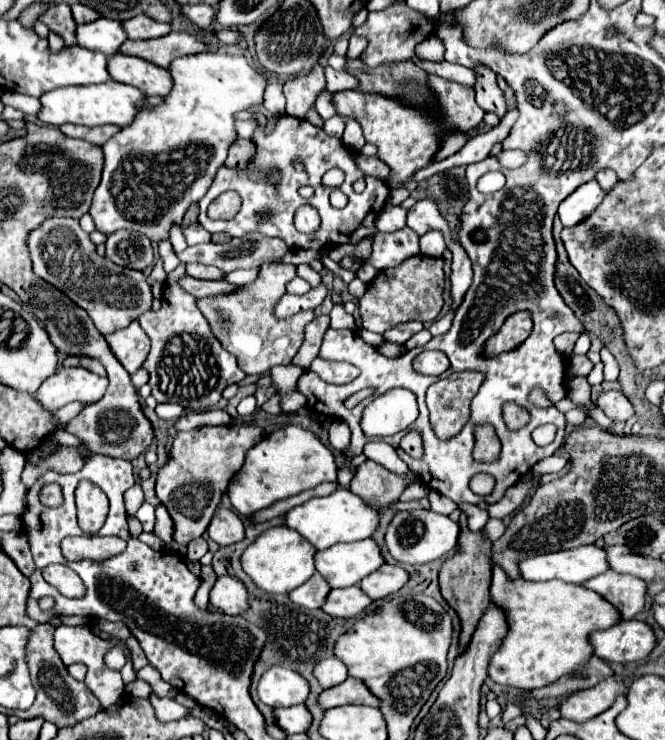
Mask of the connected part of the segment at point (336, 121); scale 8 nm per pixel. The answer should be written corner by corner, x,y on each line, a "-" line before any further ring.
334,115
332,119
326,119
324,121
324,131
328,135
334,135
334,137
342,137
342,131
344,131
344,121
340,115

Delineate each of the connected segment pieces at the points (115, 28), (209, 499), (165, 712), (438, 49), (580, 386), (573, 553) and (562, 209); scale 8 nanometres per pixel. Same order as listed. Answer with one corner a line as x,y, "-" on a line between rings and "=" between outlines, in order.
96,19
92,23
80,25
76,31
78,45
92,49
92,51
102,51
104,55
114,55
118,53
120,45
126,41
126,31
120,21
114,19
=
254,425
200,427
178,433
172,445
170,461
158,471
156,481
156,495
174,519
174,541
178,545
186,547
192,539
204,535
228,481
240,471
246,453
262,439
264,429
=
152,695
150,701
152,701
152,705
156,709
156,717
160,721
172,721
172,719
182,719
182,717
190,715
190,709
184,705
178,705
174,699
162,699
162,697
=
426,39
416,47
416,55
430,59
430,61
442,61
444,59
444,45
440,39
=
574,376
568,389
568,397
580,405
592,405
590,401
590,384
586,377
=
596,545
574,547
570,551
556,551
520,561
522,577
528,581
560,579
566,583
584,583
608,571
606,551
=
594,179
590,183
582,183
558,207
562,225
572,227
572,225
580,223
582,219
586,219
588,215
592,215
592,211
600,205
602,197
604,197
604,191
600,189
600,185

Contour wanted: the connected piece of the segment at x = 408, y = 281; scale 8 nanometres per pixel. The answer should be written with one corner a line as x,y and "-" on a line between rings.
414,255
400,263
400,267
392,267
388,271
380,271
368,285
368,291
358,301
358,309
362,315
362,327
374,333
384,333
406,321
422,321
430,323
438,317
444,305
444,271
442,259
432,259
426,255

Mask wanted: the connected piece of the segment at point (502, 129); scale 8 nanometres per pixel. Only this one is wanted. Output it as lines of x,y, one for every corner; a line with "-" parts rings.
514,107
500,120
498,127
490,129
490,131
484,133
484,135
476,135
476,137
472,137
472,139
470,139
458,153
454,153
454,155
442,161
434,162
421,168
415,173
413,180
415,182
420,182
438,172
446,171
452,167
470,165
470,163
478,163
478,161
486,159
486,157
490,155
492,145
494,145
496,141
502,141
502,139
508,135
518,116
519,112
517,108

